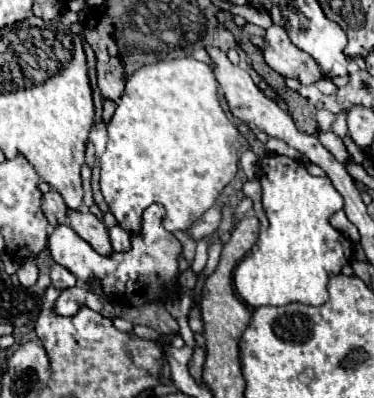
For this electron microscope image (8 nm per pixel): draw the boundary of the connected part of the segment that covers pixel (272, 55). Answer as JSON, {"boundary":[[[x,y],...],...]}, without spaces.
{"boundary":[[[277,25],[269,27],[265,43],[267,47],[263,49],[263,55],[267,65],[273,67],[283,77],[293,77],[301,81],[303,87],[309,87],[323,77],[319,73],[319,65],[315,65],[315,59],[309,53],[297,49],[283,27]]]}

